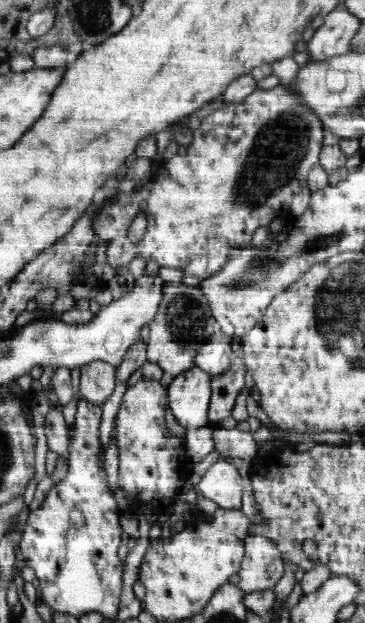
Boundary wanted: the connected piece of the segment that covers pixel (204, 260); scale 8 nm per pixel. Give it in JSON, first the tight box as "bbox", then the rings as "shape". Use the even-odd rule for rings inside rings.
{"bbox":[68,86,323,288],"shape":[[[277,86],[273,89],[259,89],[257,88],[252,94],[249,94],[240,103],[224,103],[224,106],[216,109],[212,114],[201,119],[198,127],[193,130],[193,142],[187,147],[186,155],[176,155],[169,158],[165,162],[164,170],[166,174],[160,176],[160,182],[158,186],[150,182],[146,182],[140,190],[136,192],[126,192],[125,190],[117,190],[115,195],[110,198],[105,199],[102,203],[93,204],[90,209],[90,227],[92,227],[92,233],[94,233],[94,243],[87,247],[80,254],[78,260],[72,262],[72,270],[70,270],[70,280],[68,280],[68,288],[72,286],[84,286],[86,280],[92,280],[94,278],[94,262],[95,255],[93,252],[94,245],[99,240],[106,240],[107,250],[106,250],[106,272],[108,274],[116,272],[119,268],[126,268],[134,258],[144,258],[146,262],[148,260],[154,260],[156,264],[160,267],[166,266],[170,268],[179,268],[186,271],[186,274],[191,276],[198,276],[203,279],[207,279],[220,272],[229,261],[229,258],[238,251],[246,250],[252,247],[252,236],[258,228],[264,228],[268,226],[274,218],[289,218],[290,210],[288,209],[294,196],[298,194],[302,189],[309,187],[308,185],[308,175],[310,174],[311,166],[314,163],[319,162],[319,152],[323,148],[322,144],[323,130],[322,123],[318,121],[318,118],[314,117],[314,114],[310,113],[308,109],[302,107],[298,103],[296,97],[288,95],[282,87]],[[138,214],[144,214],[146,216],[147,228],[142,240],[138,242],[132,242],[128,238],[128,230],[130,230],[130,224],[134,222],[134,218]]]}

